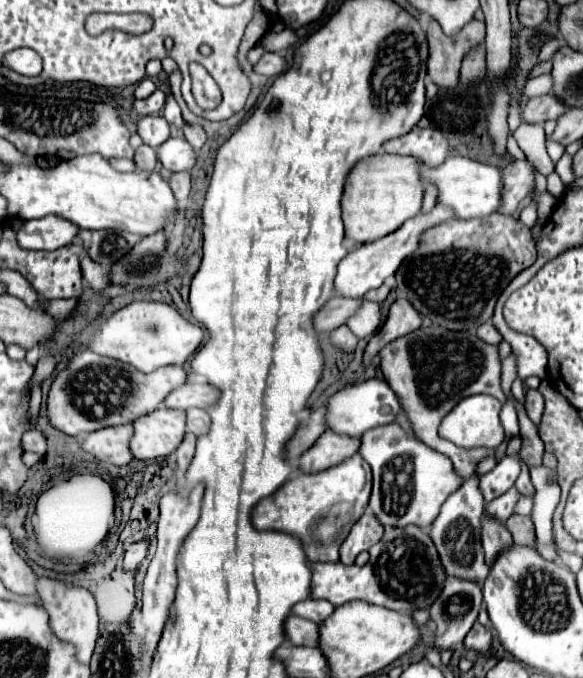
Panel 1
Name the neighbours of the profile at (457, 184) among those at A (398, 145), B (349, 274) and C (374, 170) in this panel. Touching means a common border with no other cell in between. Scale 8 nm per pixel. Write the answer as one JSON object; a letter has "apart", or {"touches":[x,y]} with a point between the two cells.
{"A":{"touches":[438,164]},"B":{"touches":[447,207]},"C":{"touches":[421,175]}}

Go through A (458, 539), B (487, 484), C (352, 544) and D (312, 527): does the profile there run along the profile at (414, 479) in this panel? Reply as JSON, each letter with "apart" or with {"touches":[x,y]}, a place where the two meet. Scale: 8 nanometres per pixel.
{"A":{"touches":[444,501]},"B":"apart","C":{"touches":[376,517]},"D":{"touches":[371,476]}}

